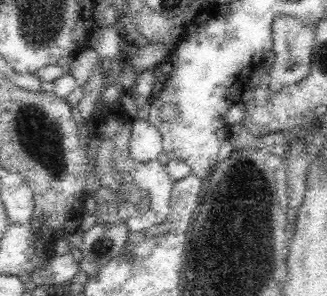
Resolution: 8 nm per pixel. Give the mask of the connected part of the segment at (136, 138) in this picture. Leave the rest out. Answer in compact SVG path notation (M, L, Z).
M132 119L131 136L129 138L129 155L137 162L149 162L157 159L163 152L162 136L149 119Z

